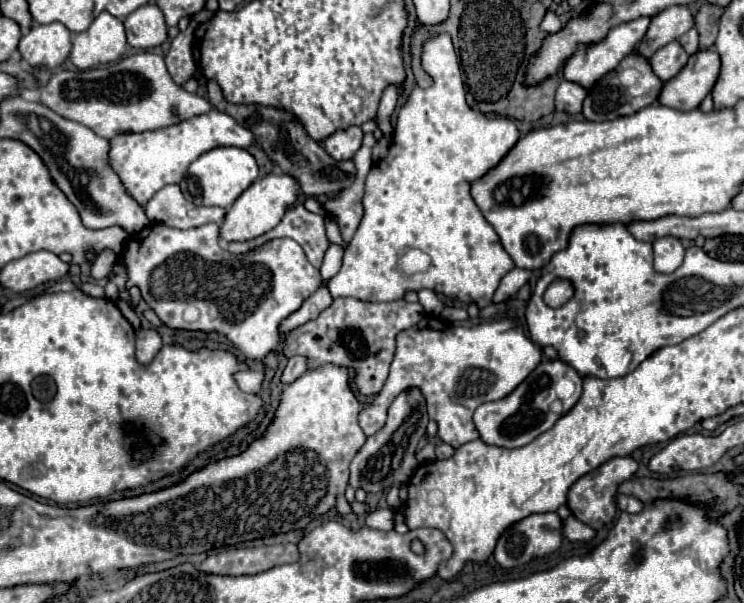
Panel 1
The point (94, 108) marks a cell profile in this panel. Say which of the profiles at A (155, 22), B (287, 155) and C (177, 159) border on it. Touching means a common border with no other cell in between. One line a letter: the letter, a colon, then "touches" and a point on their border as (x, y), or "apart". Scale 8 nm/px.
A: touches (141, 50)
B: touches (210, 101)
C: touches (165, 127)

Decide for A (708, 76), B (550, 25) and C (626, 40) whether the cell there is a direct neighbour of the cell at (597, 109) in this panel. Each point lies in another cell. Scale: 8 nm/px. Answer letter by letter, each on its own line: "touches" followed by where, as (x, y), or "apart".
A: touches (660, 92)
B: apart
C: touches (613, 69)

